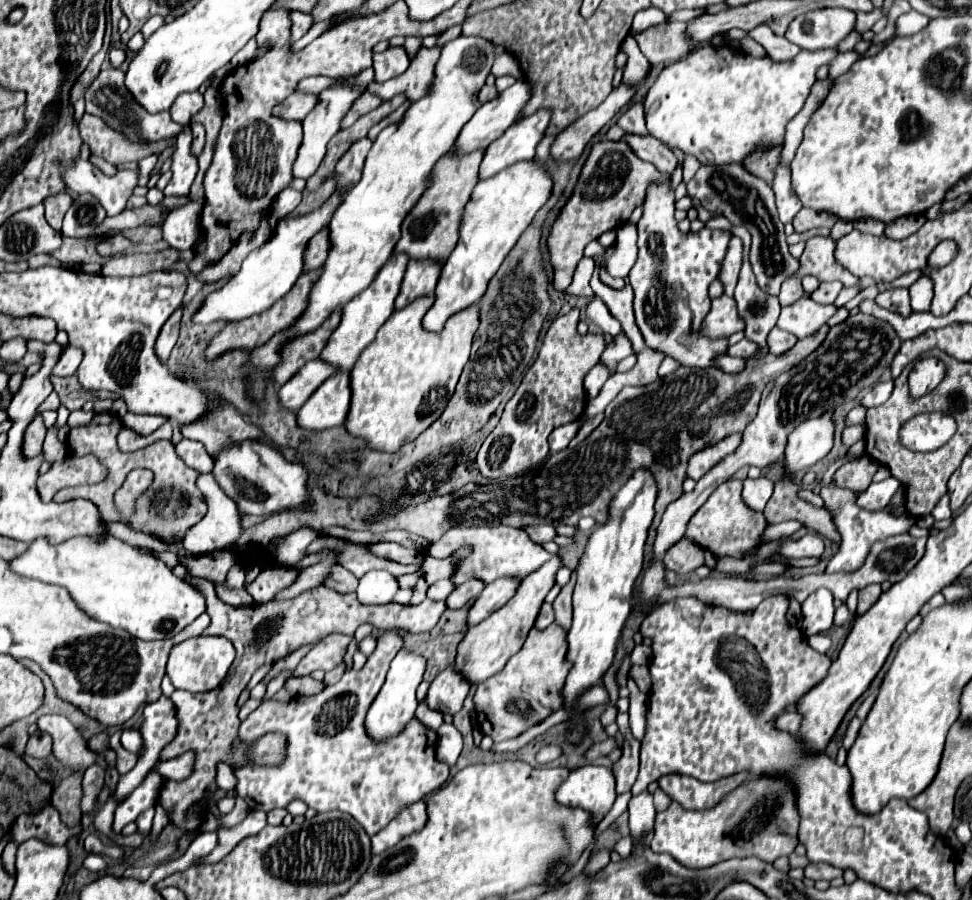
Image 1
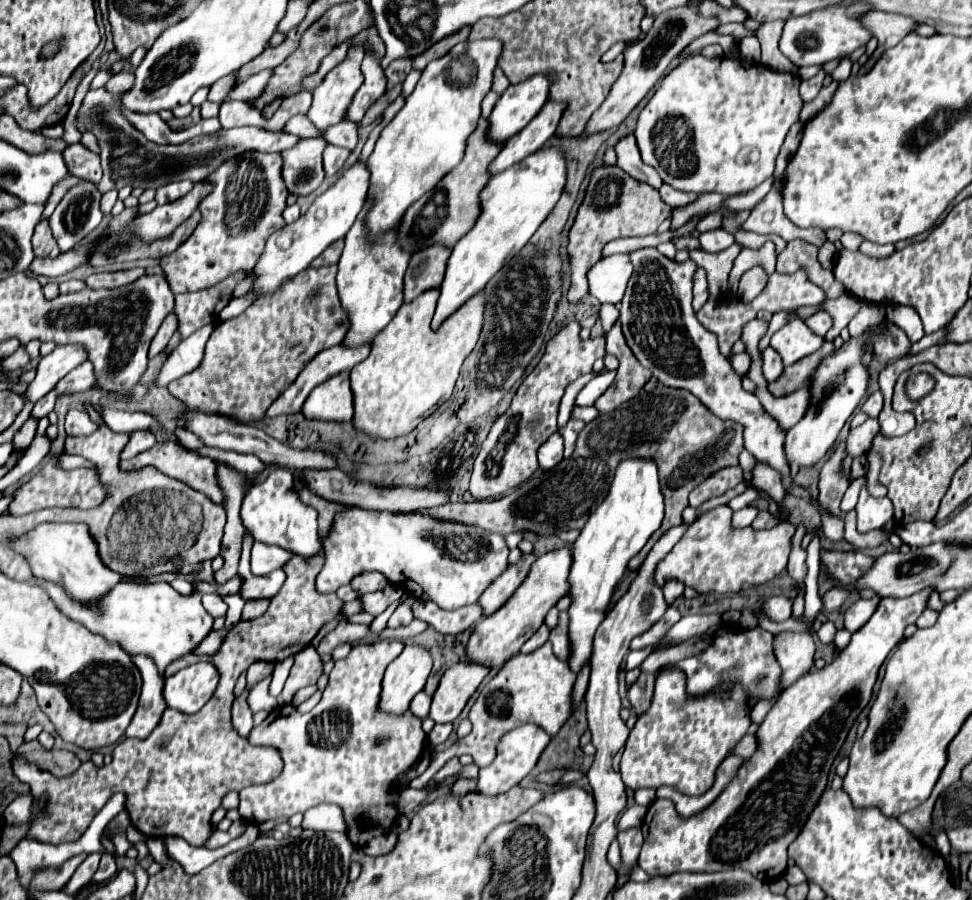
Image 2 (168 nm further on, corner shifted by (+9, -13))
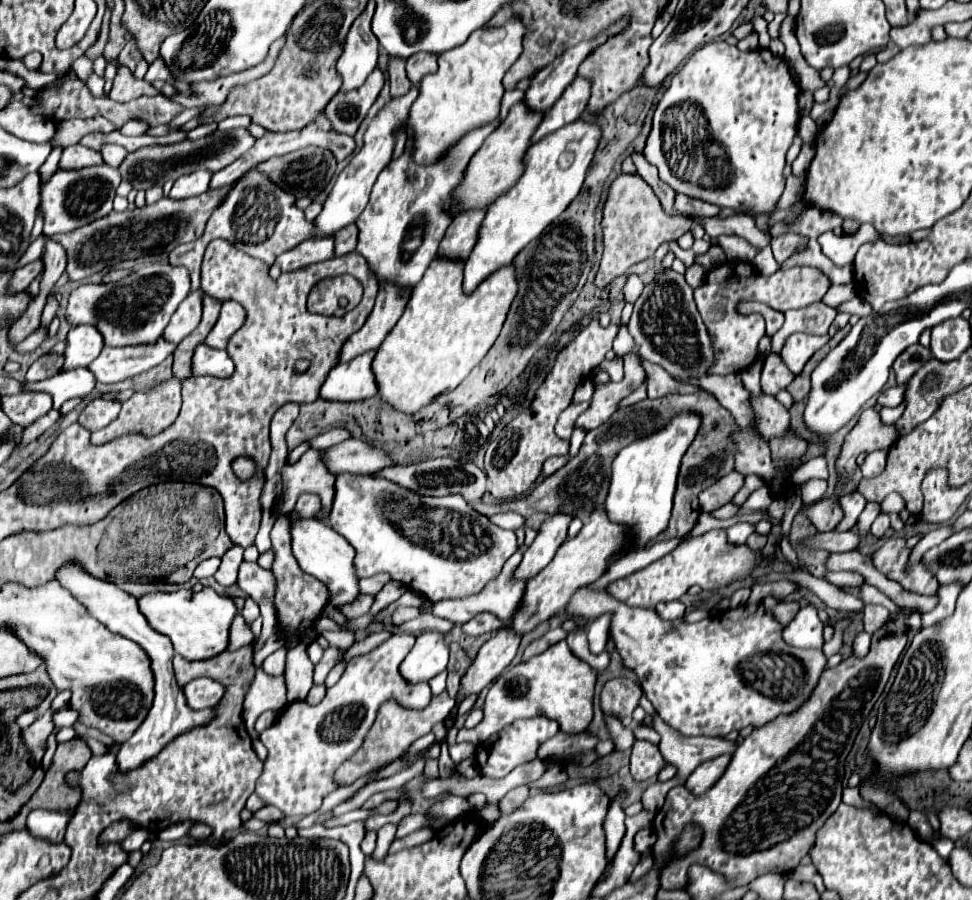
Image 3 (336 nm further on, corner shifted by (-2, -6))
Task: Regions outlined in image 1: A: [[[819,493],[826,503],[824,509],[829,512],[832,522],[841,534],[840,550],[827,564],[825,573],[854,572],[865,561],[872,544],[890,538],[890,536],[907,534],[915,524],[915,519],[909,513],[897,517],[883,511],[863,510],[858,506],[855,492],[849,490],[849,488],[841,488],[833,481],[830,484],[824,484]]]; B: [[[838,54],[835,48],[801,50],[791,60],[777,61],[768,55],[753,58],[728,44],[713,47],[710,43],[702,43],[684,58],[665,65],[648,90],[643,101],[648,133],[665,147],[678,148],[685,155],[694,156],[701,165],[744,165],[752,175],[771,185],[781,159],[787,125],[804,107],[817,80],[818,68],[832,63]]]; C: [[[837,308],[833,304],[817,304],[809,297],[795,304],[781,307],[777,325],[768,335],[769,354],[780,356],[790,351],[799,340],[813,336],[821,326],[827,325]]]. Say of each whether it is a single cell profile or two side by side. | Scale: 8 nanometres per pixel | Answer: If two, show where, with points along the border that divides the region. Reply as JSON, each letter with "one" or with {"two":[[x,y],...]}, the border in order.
{"A":"one","B":{"two":[[781,147],[777,146],[768,150],[759,150],[751,155],[743,164]]},"C":{"two":[[775,326],[789,331],[798,340]]}}

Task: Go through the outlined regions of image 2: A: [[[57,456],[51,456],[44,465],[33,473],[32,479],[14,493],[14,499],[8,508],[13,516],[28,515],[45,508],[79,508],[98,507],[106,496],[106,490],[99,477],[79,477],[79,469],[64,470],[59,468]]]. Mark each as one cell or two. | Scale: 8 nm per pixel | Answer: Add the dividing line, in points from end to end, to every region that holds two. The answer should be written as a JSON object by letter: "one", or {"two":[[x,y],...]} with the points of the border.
{"A":"one"}

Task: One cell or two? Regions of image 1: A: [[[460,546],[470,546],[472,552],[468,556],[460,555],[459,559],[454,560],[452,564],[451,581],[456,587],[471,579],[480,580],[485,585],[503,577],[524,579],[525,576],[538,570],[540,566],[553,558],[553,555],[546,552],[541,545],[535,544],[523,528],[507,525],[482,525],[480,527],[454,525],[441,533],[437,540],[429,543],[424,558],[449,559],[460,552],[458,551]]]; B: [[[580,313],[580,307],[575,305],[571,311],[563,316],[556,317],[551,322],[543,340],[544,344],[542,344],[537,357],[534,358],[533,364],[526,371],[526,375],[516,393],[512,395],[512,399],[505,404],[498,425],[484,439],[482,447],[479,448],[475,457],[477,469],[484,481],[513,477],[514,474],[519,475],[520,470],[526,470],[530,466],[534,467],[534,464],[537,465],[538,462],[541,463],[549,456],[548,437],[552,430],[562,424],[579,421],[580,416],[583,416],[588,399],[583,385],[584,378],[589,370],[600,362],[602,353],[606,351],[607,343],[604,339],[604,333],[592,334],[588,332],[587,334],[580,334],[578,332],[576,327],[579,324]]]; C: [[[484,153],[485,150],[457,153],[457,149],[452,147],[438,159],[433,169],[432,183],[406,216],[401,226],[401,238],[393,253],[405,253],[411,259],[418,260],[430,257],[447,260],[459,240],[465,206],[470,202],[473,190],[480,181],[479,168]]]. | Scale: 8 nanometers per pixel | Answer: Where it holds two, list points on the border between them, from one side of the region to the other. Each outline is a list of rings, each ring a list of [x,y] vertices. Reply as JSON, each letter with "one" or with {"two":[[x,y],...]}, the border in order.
{"A":"one","B":"one","C":"one"}

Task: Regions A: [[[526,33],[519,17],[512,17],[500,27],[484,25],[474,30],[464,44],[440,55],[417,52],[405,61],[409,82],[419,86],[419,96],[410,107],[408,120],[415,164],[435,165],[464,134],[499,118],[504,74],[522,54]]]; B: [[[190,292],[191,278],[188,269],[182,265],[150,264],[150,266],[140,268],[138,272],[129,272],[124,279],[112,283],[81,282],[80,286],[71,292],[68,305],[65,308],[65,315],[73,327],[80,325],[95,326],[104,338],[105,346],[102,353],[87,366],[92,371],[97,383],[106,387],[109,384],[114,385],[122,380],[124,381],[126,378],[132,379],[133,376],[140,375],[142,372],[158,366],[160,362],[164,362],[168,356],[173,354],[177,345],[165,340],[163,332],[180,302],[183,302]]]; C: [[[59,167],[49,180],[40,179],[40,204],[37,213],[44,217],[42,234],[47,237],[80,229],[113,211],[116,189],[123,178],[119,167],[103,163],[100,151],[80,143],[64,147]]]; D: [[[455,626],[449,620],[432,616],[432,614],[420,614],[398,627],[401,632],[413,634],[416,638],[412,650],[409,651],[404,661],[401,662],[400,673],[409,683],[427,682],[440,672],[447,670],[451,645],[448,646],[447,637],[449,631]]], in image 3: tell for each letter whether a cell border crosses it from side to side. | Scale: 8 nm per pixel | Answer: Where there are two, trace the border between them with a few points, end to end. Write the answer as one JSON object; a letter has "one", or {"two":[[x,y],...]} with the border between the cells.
{"A":{"two":[[438,55],[436,70],[428,73],[420,81],[419,85]]},"B":{"two":[[162,336],[160,335],[150,344],[105,346]]},"C":{"two":[[103,163],[77,169],[62,169],[58,167]]},"D":{"two":[[415,636],[420,631],[430,629],[441,632],[446,638]]}}

